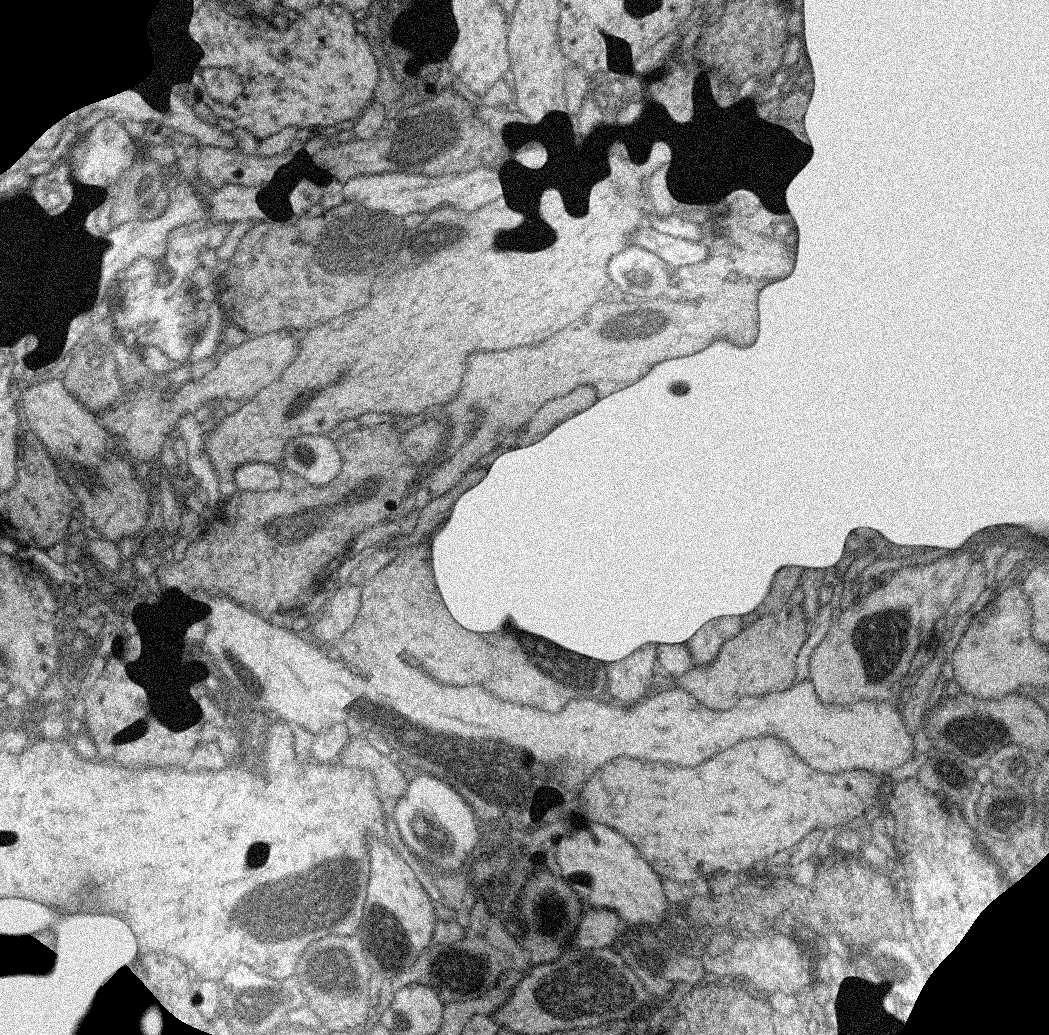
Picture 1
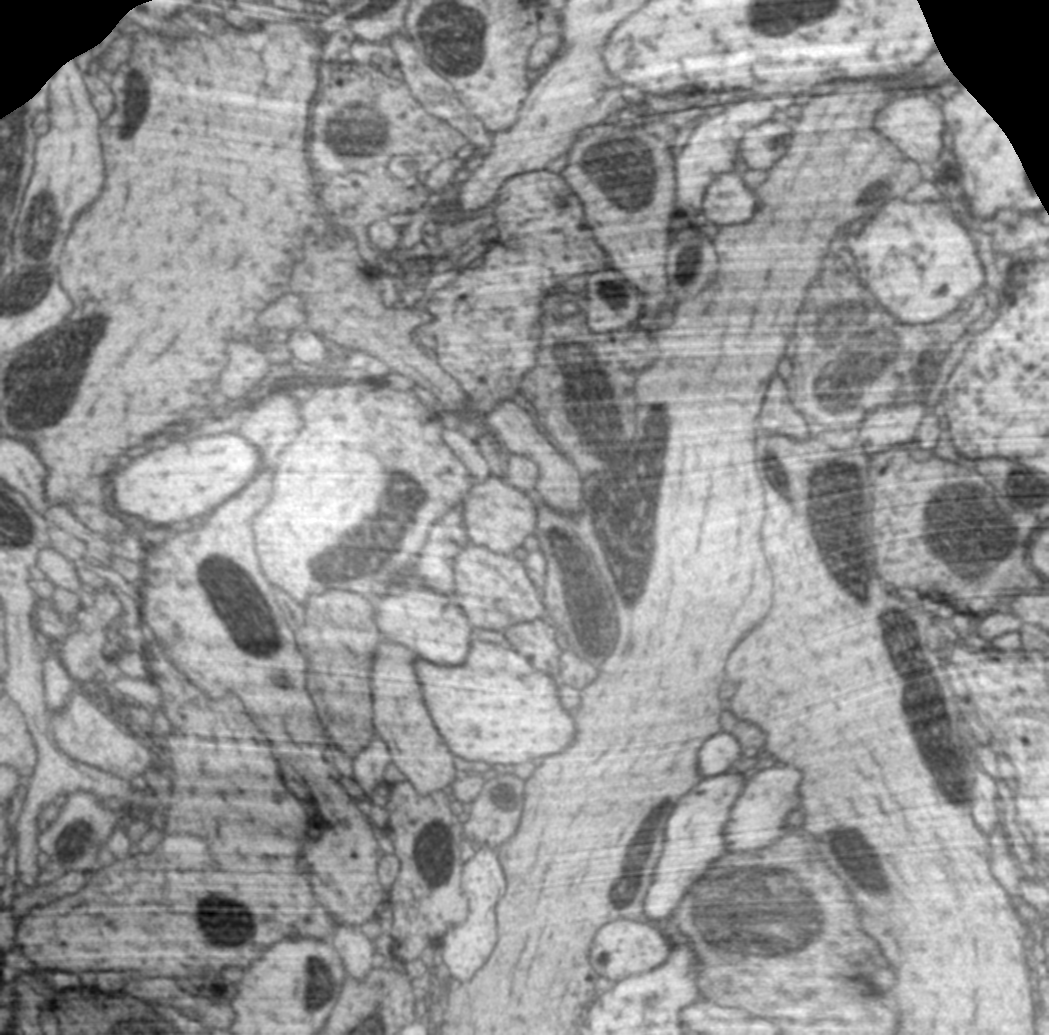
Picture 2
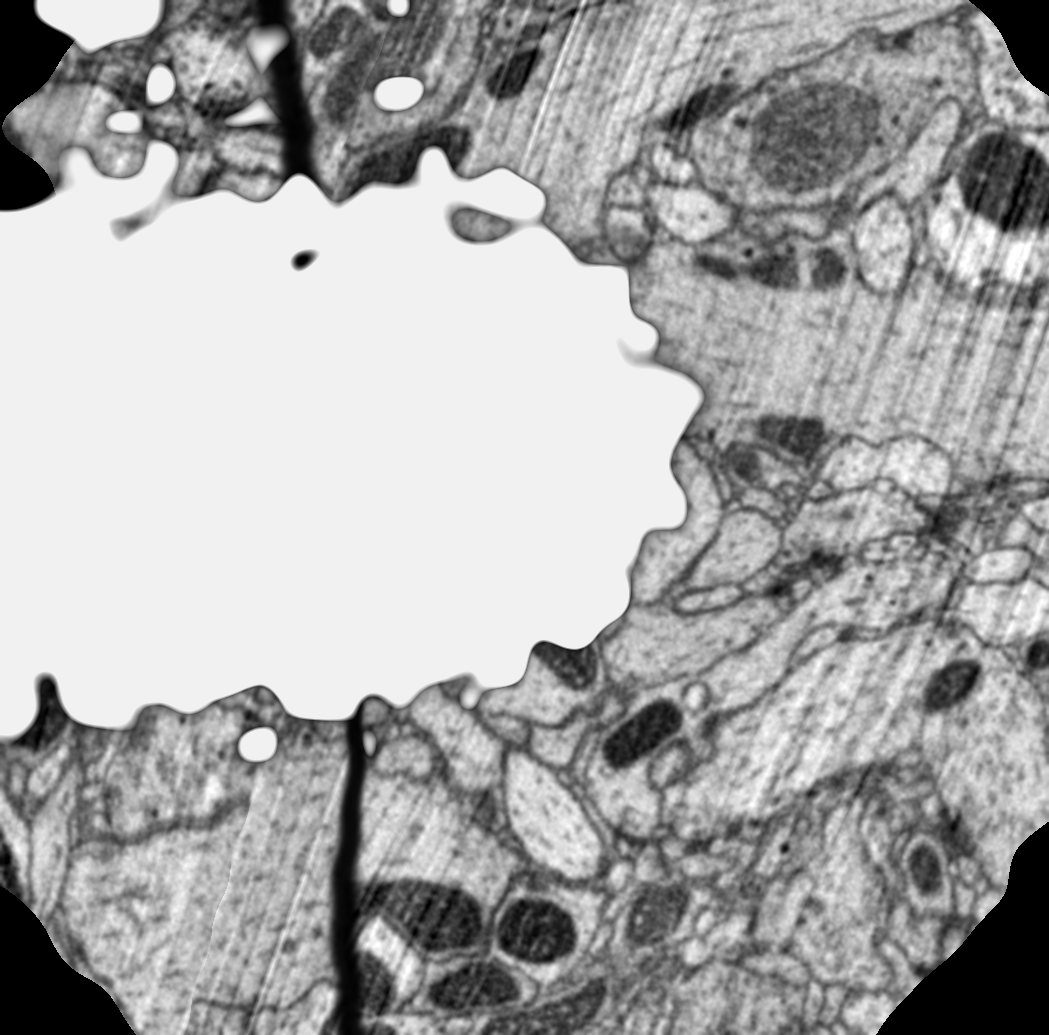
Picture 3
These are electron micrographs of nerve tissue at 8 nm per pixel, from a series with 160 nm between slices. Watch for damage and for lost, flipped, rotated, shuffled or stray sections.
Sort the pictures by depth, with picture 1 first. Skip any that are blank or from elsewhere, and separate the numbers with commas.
1, 3, 2

